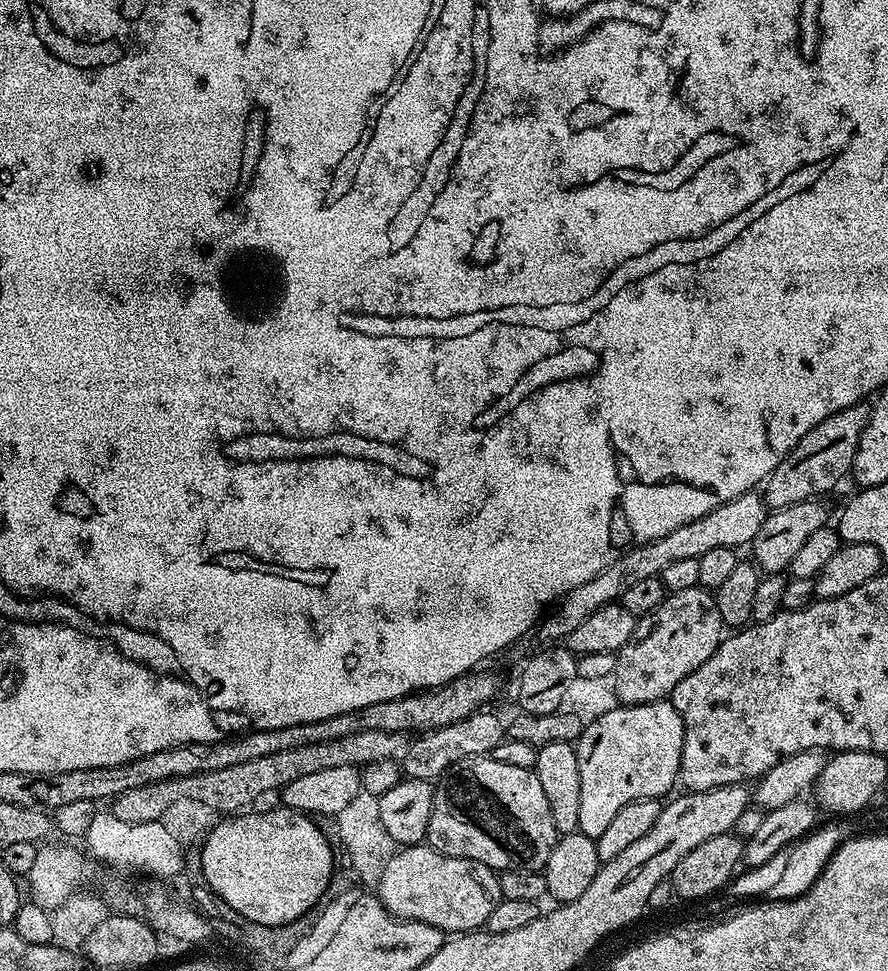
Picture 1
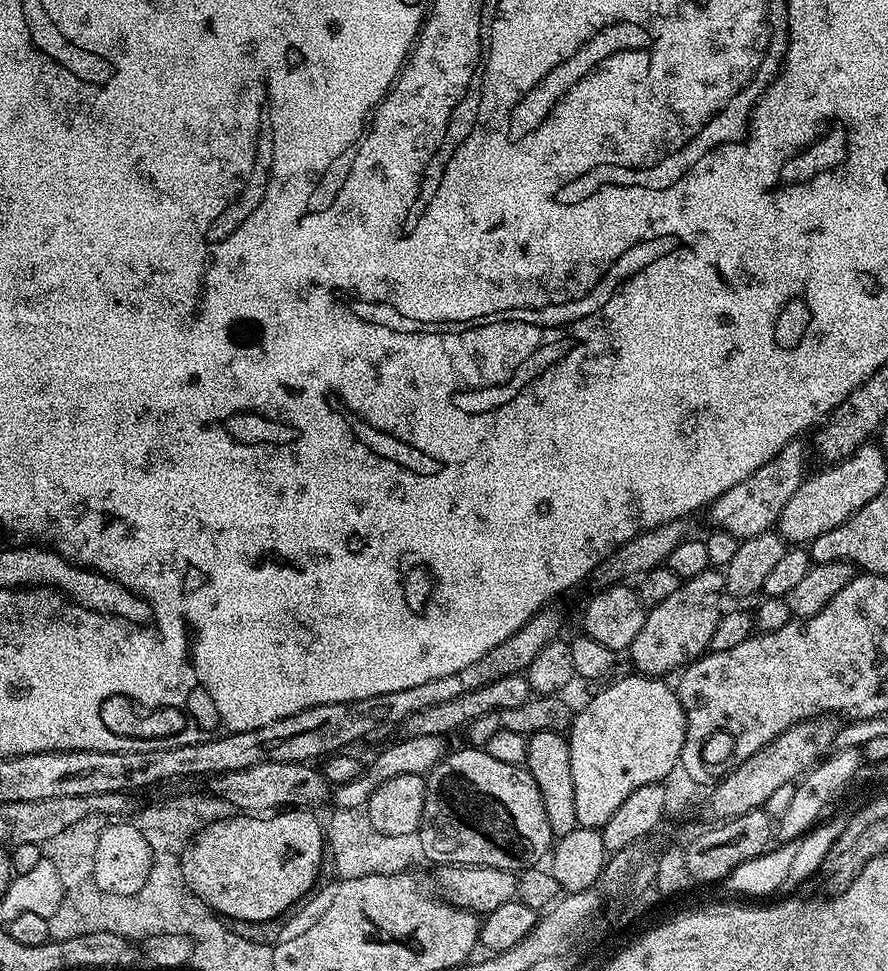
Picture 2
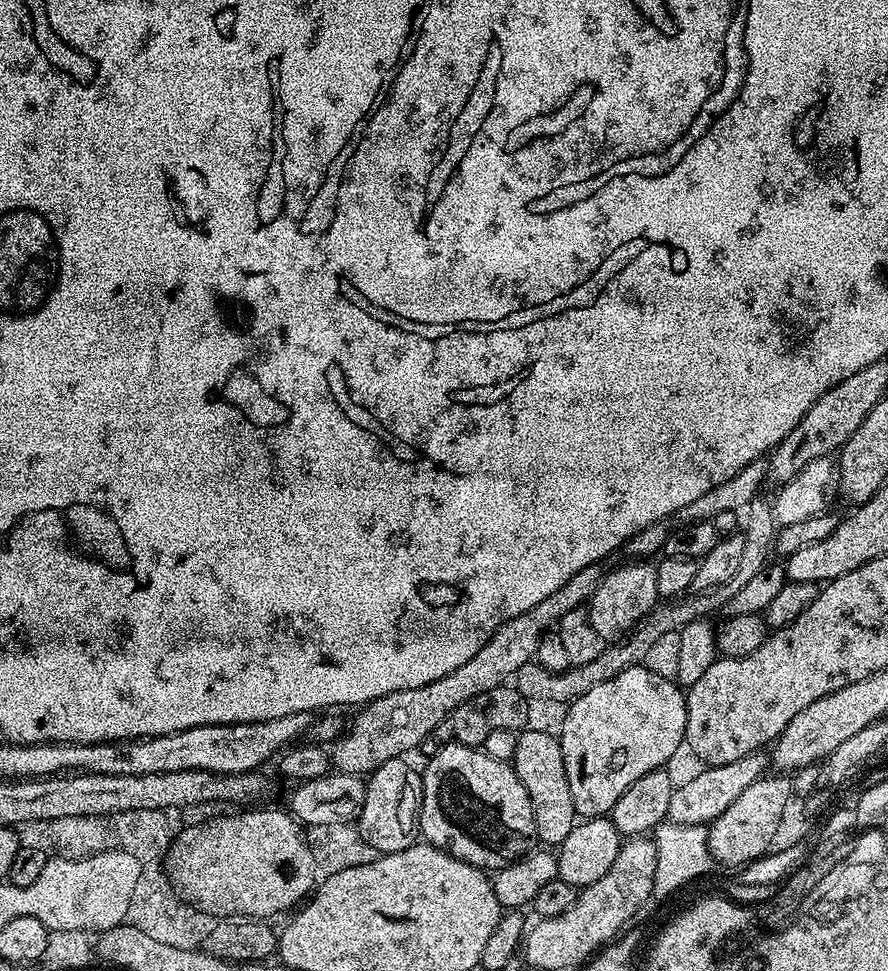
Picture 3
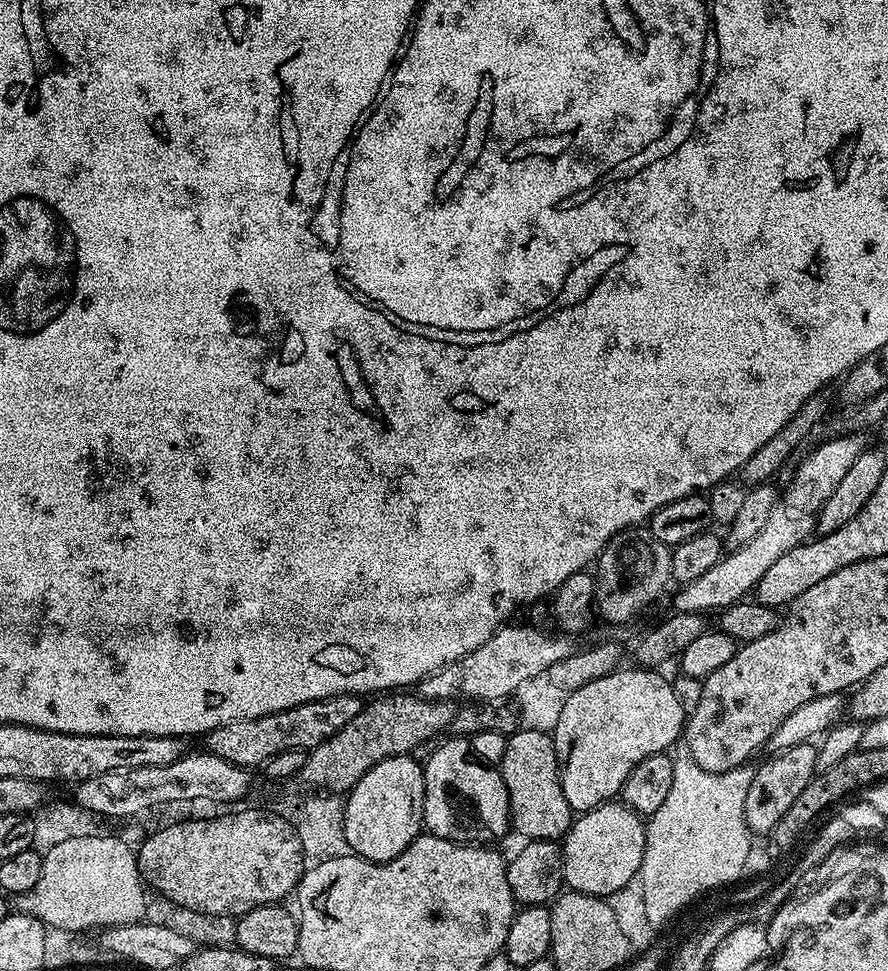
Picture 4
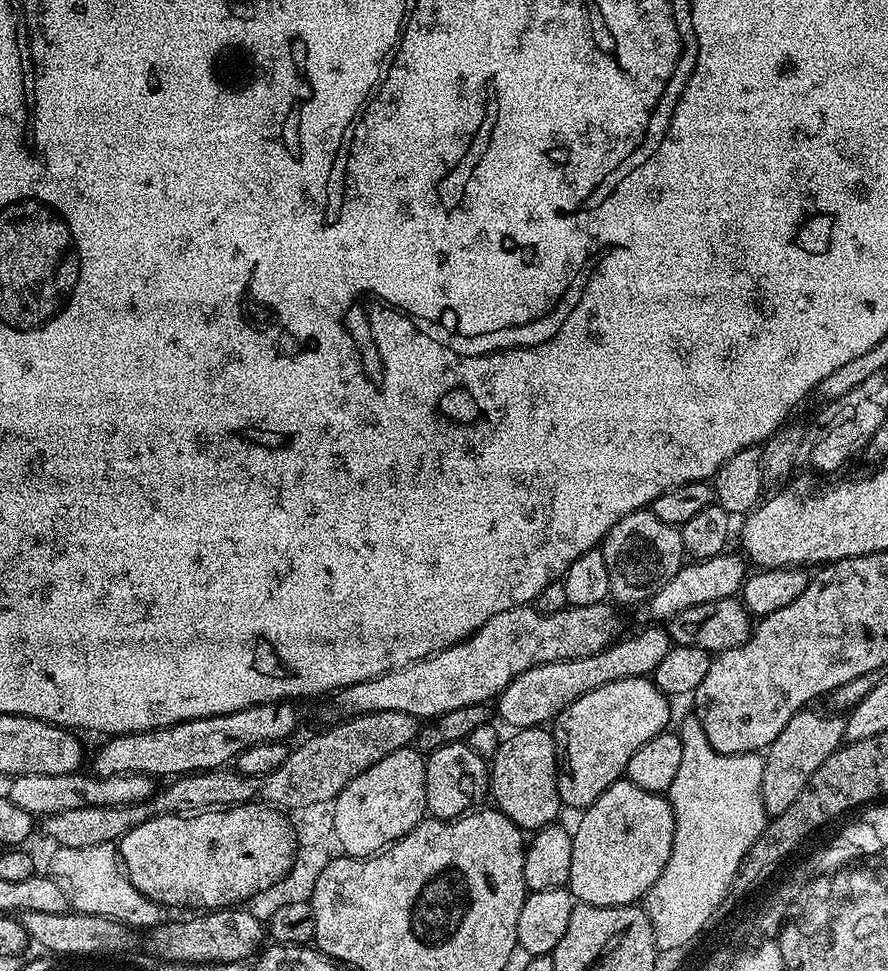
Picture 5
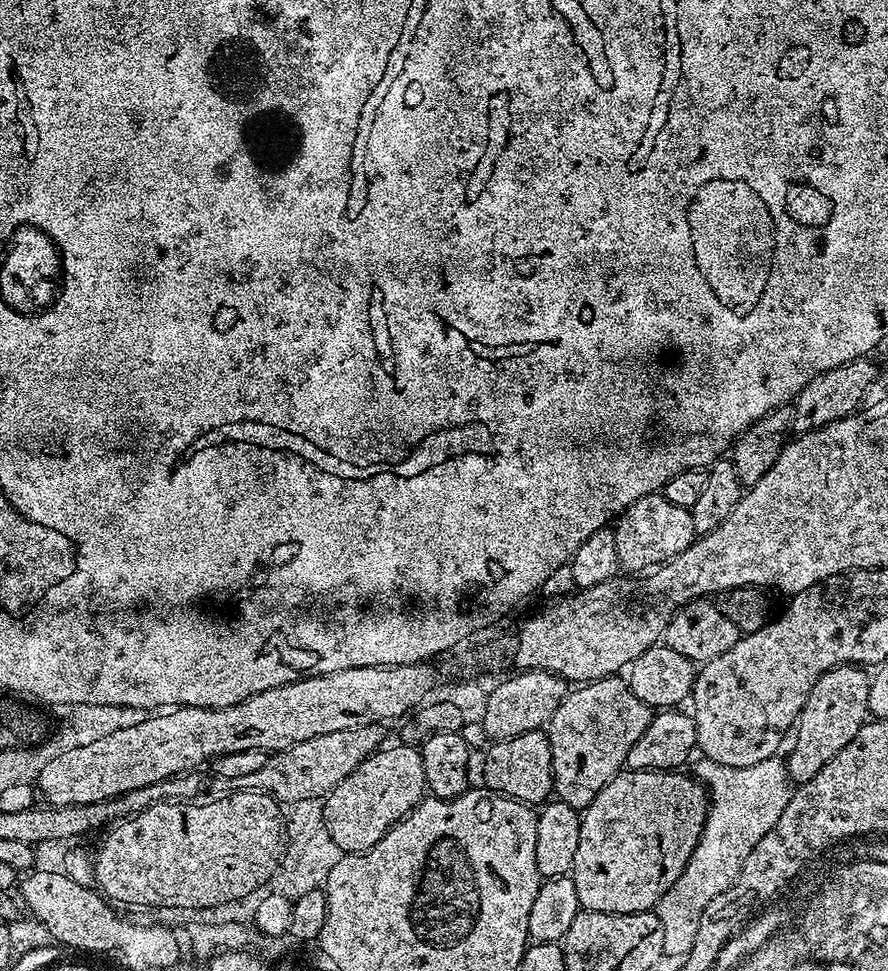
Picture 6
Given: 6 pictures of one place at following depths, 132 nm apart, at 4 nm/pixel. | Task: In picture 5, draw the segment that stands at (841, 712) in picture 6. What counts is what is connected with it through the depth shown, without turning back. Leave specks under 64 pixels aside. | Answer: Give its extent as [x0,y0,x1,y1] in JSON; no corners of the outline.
[762,710,845,817]

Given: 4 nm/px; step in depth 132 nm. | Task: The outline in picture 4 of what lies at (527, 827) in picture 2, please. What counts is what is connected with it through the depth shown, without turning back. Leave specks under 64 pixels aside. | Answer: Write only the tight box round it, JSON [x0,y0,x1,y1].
[423,738,510,846]

